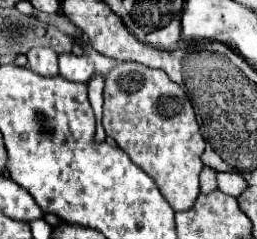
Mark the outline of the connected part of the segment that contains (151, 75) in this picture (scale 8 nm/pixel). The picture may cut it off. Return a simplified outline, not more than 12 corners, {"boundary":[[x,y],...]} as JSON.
{"boundary":[[117,63],[105,133],[175,211],[199,195],[205,139],[161,69]]}

